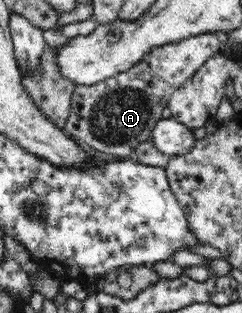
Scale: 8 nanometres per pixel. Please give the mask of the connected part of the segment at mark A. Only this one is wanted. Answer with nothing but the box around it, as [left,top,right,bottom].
[66,33,222,158]

